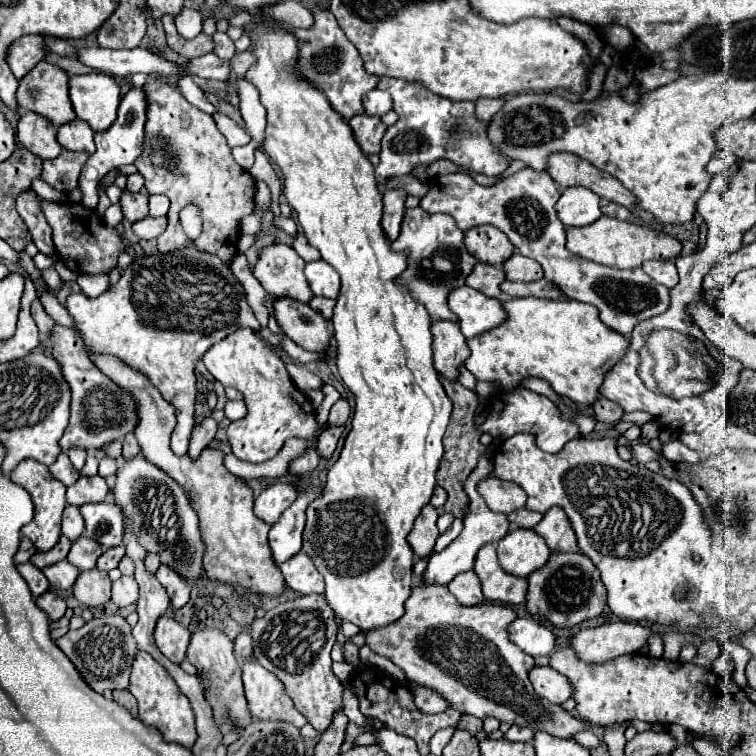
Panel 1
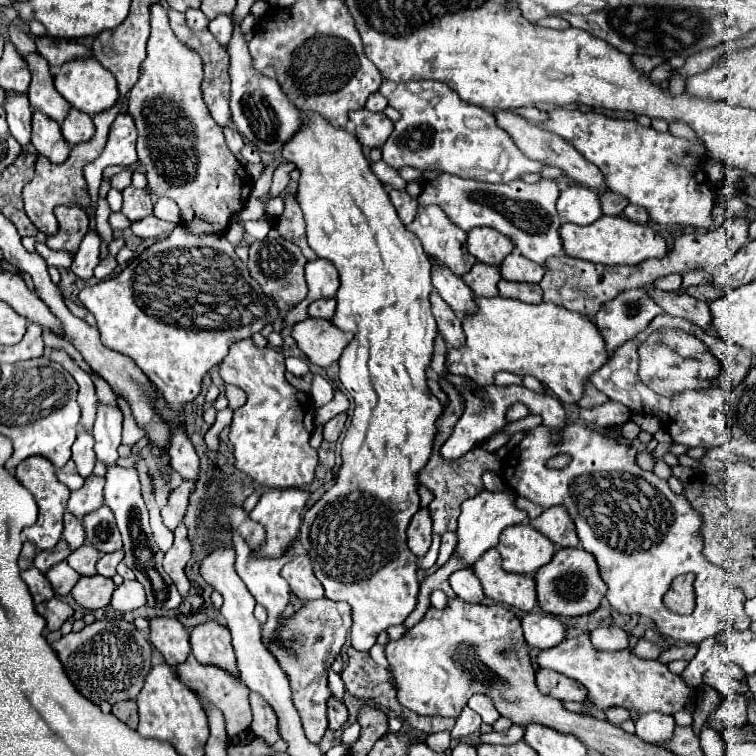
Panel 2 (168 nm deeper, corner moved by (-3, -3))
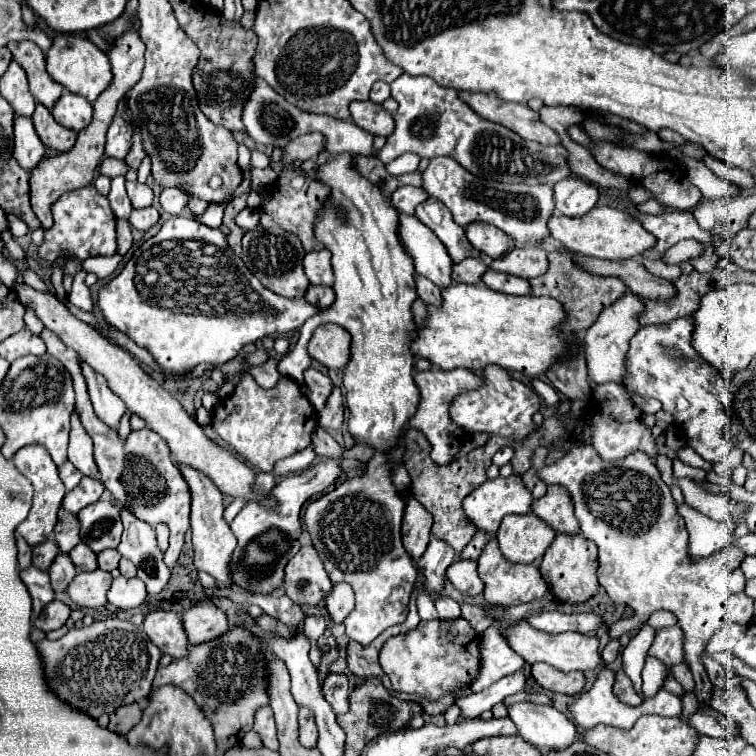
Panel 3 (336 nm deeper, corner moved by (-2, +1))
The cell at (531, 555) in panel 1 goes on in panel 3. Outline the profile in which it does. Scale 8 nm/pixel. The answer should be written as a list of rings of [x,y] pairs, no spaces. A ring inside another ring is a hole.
[[[533,512],[505,516],[497,532],[501,554],[509,562],[531,564],[537,562],[555,540],[555,532],[541,522]]]

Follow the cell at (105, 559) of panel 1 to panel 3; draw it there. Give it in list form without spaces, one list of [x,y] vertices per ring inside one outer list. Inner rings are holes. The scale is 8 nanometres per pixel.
[[[103,550],[101,554],[97,554],[97,562],[99,562],[99,568],[101,570],[107,570],[107,572],[113,572],[119,564],[119,552],[117,550]]]

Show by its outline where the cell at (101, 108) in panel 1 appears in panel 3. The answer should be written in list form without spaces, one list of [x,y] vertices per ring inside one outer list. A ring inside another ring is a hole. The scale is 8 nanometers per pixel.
[[[61,34],[53,38],[53,46],[47,50],[47,72],[49,76],[61,84],[65,90],[85,96],[89,102],[95,102],[105,88],[111,84],[111,64],[103,50],[99,50],[93,42],[79,36],[67,36]]]

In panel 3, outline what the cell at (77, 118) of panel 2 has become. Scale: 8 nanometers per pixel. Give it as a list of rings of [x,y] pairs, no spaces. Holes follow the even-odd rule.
[[[63,92],[63,96],[57,100],[53,108],[53,116],[61,126],[79,132],[85,126],[89,126],[91,116],[93,116],[93,106],[77,94]]]

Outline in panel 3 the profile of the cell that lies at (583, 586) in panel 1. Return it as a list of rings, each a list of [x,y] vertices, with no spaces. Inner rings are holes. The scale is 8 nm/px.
[[[557,534],[539,564],[539,572],[547,580],[551,594],[555,596],[557,602],[565,604],[583,604],[597,594],[599,582],[595,570],[597,570],[597,546],[591,540],[585,540],[581,534],[577,536]]]

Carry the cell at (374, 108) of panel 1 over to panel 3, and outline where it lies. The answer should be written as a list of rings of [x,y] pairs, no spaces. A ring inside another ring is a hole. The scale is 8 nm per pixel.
[[[377,82],[373,88],[371,88],[371,102],[377,102],[377,104],[381,104],[383,100],[387,100],[391,94],[389,94],[389,84],[385,84],[385,82]]]

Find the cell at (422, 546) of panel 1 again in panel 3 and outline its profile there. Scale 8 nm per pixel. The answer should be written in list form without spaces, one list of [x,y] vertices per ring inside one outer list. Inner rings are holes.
[[[405,498],[407,506],[405,506],[405,516],[403,516],[403,546],[409,552],[411,558],[421,558],[421,554],[425,554],[425,546],[429,544],[431,538],[431,514],[413,498]]]

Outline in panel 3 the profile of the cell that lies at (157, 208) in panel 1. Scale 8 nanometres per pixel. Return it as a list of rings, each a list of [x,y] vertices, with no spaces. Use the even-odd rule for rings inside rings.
[[[165,188],[159,196],[159,202],[165,212],[169,212],[171,216],[177,216],[177,214],[181,214],[181,210],[187,206],[189,200],[187,200],[187,194],[183,194],[181,190]]]

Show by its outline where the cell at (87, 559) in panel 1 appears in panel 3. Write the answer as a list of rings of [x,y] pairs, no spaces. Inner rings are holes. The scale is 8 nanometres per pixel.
[[[83,542],[77,544],[71,552],[69,552],[73,564],[77,570],[85,570],[85,572],[91,572],[91,570],[97,570],[97,554],[93,554],[93,550],[89,550],[89,546],[85,546]]]

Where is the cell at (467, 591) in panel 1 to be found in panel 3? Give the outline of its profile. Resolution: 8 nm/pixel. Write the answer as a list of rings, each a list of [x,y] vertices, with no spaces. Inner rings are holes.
[[[455,560],[447,570],[449,582],[467,596],[479,596],[483,592],[483,582],[477,576],[475,560]]]

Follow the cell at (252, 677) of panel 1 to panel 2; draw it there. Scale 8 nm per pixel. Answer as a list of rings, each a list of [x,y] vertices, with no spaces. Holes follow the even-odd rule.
[[[250,694],[250,704],[252,704],[252,714],[254,714],[254,720],[252,720],[252,732],[256,738],[262,738],[266,740],[268,744],[274,744],[276,740],[280,740],[280,734],[278,734],[278,726],[276,726],[276,714],[274,710],[268,706],[268,702],[258,696],[258,694]]]

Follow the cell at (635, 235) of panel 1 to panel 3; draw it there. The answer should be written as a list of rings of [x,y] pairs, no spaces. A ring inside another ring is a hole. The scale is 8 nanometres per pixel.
[[[597,206],[581,218],[569,218],[563,214],[555,214],[549,220],[549,230],[551,230],[551,236],[557,238],[567,250],[583,254],[583,256],[603,258],[603,260],[625,260],[625,258],[641,256],[643,250],[653,248],[657,242],[657,238],[649,234],[637,218],[633,218],[631,214],[623,210],[609,208],[609,206]]]

